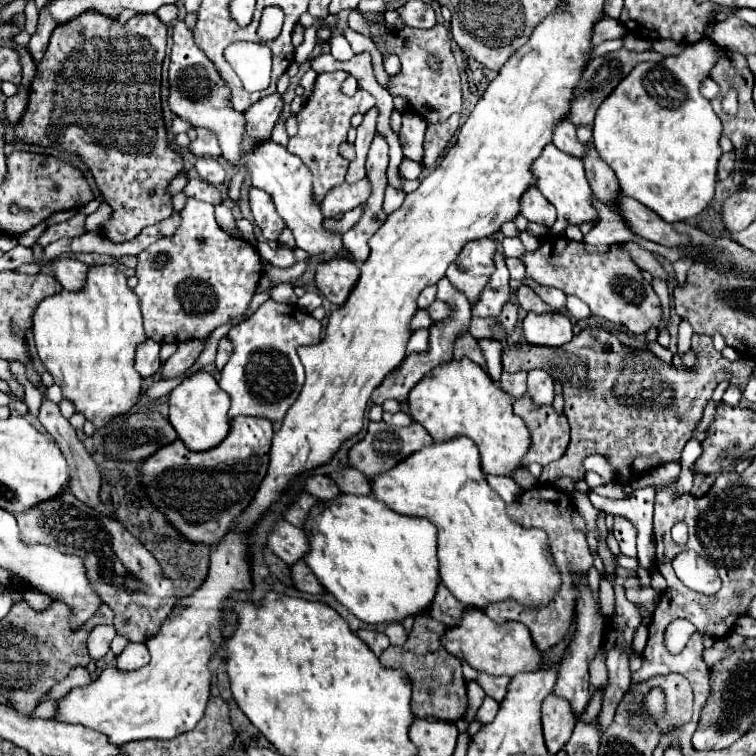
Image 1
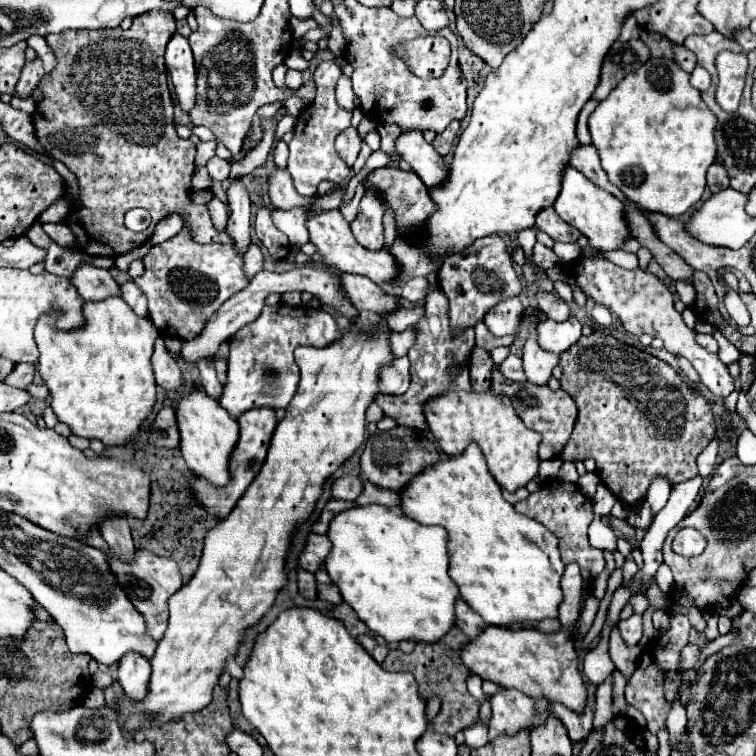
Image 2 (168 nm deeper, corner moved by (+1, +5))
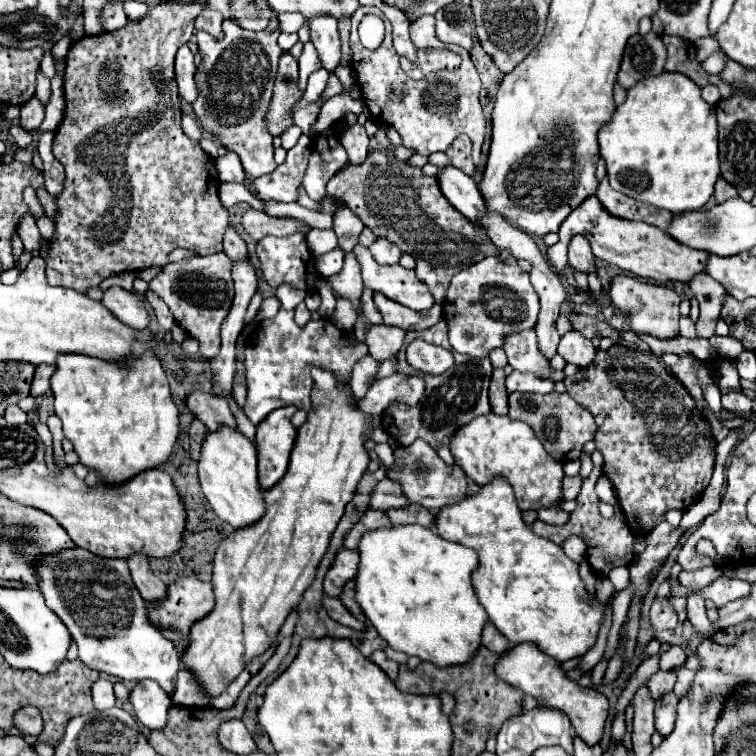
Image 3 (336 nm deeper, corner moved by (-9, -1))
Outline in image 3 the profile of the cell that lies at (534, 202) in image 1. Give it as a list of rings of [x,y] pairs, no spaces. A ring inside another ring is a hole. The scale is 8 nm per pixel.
[[[576,234],[568,244],[568,264],[582,272],[590,272],[594,266],[594,254],[590,250],[590,242],[582,234]]]

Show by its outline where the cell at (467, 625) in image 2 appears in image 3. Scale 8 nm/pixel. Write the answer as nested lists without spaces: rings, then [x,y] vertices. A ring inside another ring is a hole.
[[[486,622],[486,624],[484,624],[484,630],[482,630],[482,644],[484,644],[488,650],[492,650],[494,654],[502,654],[504,650],[510,648],[508,640],[496,630],[496,626],[494,626],[492,622]]]

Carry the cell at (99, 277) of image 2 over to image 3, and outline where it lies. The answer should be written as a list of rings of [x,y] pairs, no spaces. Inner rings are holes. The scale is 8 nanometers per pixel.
[[[112,286],[104,290],[102,304],[126,326],[132,326],[136,330],[148,326],[148,314],[144,310],[144,304],[134,292],[128,292],[120,286]]]

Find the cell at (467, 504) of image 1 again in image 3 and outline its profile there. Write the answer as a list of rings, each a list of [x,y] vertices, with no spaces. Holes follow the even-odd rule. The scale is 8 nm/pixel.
[[[494,476],[492,482],[484,484],[474,496],[466,496],[456,504],[440,508],[434,518],[434,532],[450,542],[460,542],[478,552],[478,570],[472,572],[474,592],[490,622],[512,646],[522,642],[536,642],[542,652],[556,658],[558,662],[582,656],[594,646],[604,614],[604,604],[600,604],[596,598],[590,598],[578,574],[578,564],[564,554],[562,546],[548,538],[536,536],[530,526],[526,526],[522,512],[516,506],[512,486],[508,480],[504,480],[504,476]]]

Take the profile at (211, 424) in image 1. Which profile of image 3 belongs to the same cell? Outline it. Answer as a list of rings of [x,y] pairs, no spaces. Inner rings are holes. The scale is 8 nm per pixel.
[[[222,424],[218,430],[206,434],[198,460],[198,476],[212,510],[234,530],[260,520],[264,514],[262,490],[256,478],[256,446],[238,430]]]

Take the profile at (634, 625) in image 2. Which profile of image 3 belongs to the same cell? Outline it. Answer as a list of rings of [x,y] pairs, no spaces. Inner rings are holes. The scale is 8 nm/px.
[[[668,598],[654,600],[654,604],[650,608],[650,626],[652,626],[654,634],[660,634],[664,630],[670,630],[676,624],[678,624],[678,618],[676,618],[676,612],[670,606]]]

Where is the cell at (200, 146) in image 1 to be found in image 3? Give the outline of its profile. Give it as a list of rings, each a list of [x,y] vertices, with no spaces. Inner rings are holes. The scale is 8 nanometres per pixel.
[[[272,18],[262,32],[242,30],[232,20],[222,22],[224,38],[216,40],[208,32],[196,32],[202,62],[196,72],[198,100],[192,104],[202,128],[222,146],[234,150],[244,170],[252,176],[264,176],[276,170],[272,134],[268,132],[266,112],[272,100],[272,88],[278,72],[278,60],[284,50],[278,46],[280,24]]]

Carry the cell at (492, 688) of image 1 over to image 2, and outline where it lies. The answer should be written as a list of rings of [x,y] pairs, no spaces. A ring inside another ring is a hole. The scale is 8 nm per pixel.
[[[500,688],[498,694],[490,696],[490,704],[492,720],[488,728],[488,740],[496,740],[502,734],[514,736],[520,730],[532,730],[536,726],[542,726],[552,714],[548,706],[542,712],[536,710],[536,702],[518,690]]]

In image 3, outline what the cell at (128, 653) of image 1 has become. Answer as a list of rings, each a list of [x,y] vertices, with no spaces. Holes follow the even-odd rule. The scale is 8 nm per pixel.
[[[142,680],[134,686],[130,694],[130,702],[134,706],[136,718],[146,728],[164,728],[166,714],[172,706],[170,696],[162,690],[162,686],[156,680]]]

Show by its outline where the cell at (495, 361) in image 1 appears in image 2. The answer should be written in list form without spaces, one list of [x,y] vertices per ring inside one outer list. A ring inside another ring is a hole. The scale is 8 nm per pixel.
[[[494,368],[492,372],[492,392],[500,394],[500,396],[508,396],[514,404],[516,414],[520,416],[520,420],[542,434],[542,444],[540,444],[540,460],[552,460],[558,458],[562,448],[566,446],[572,428],[576,424],[576,416],[578,416],[578,406],[574,404],[574,400],[564,392],[564,390],[550,390],[548,386],[536,386],[530,382],[524,384],[514,384],[510,380],[506,380],[498,368]]]

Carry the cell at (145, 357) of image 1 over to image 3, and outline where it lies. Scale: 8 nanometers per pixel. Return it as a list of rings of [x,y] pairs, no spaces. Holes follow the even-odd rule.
[[[196,390],[186,396],[186,406],[194,414],[194,418],[198,418],[208,430],[216,430],[220,424],[226,424],[232,428],[236,426],[232,412],[228,410],[228,404],[220,396]]]

